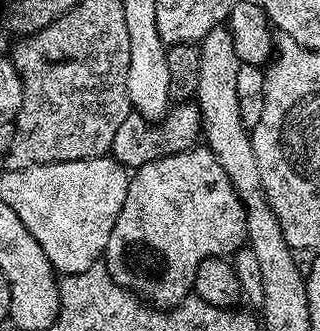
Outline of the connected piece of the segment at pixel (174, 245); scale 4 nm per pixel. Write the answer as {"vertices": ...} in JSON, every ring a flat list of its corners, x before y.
{"vertices":[[194,145,187,151,164,155,150,163,144,163,132,172,127,189,127,201,119,209,115,229,111,229,111,241,103,262,107,273,134,295,157,309,171,309,182,303,193,290,195,269,208,259,232,257,246,246,245,207,231,185,223,165,204,145]]}

